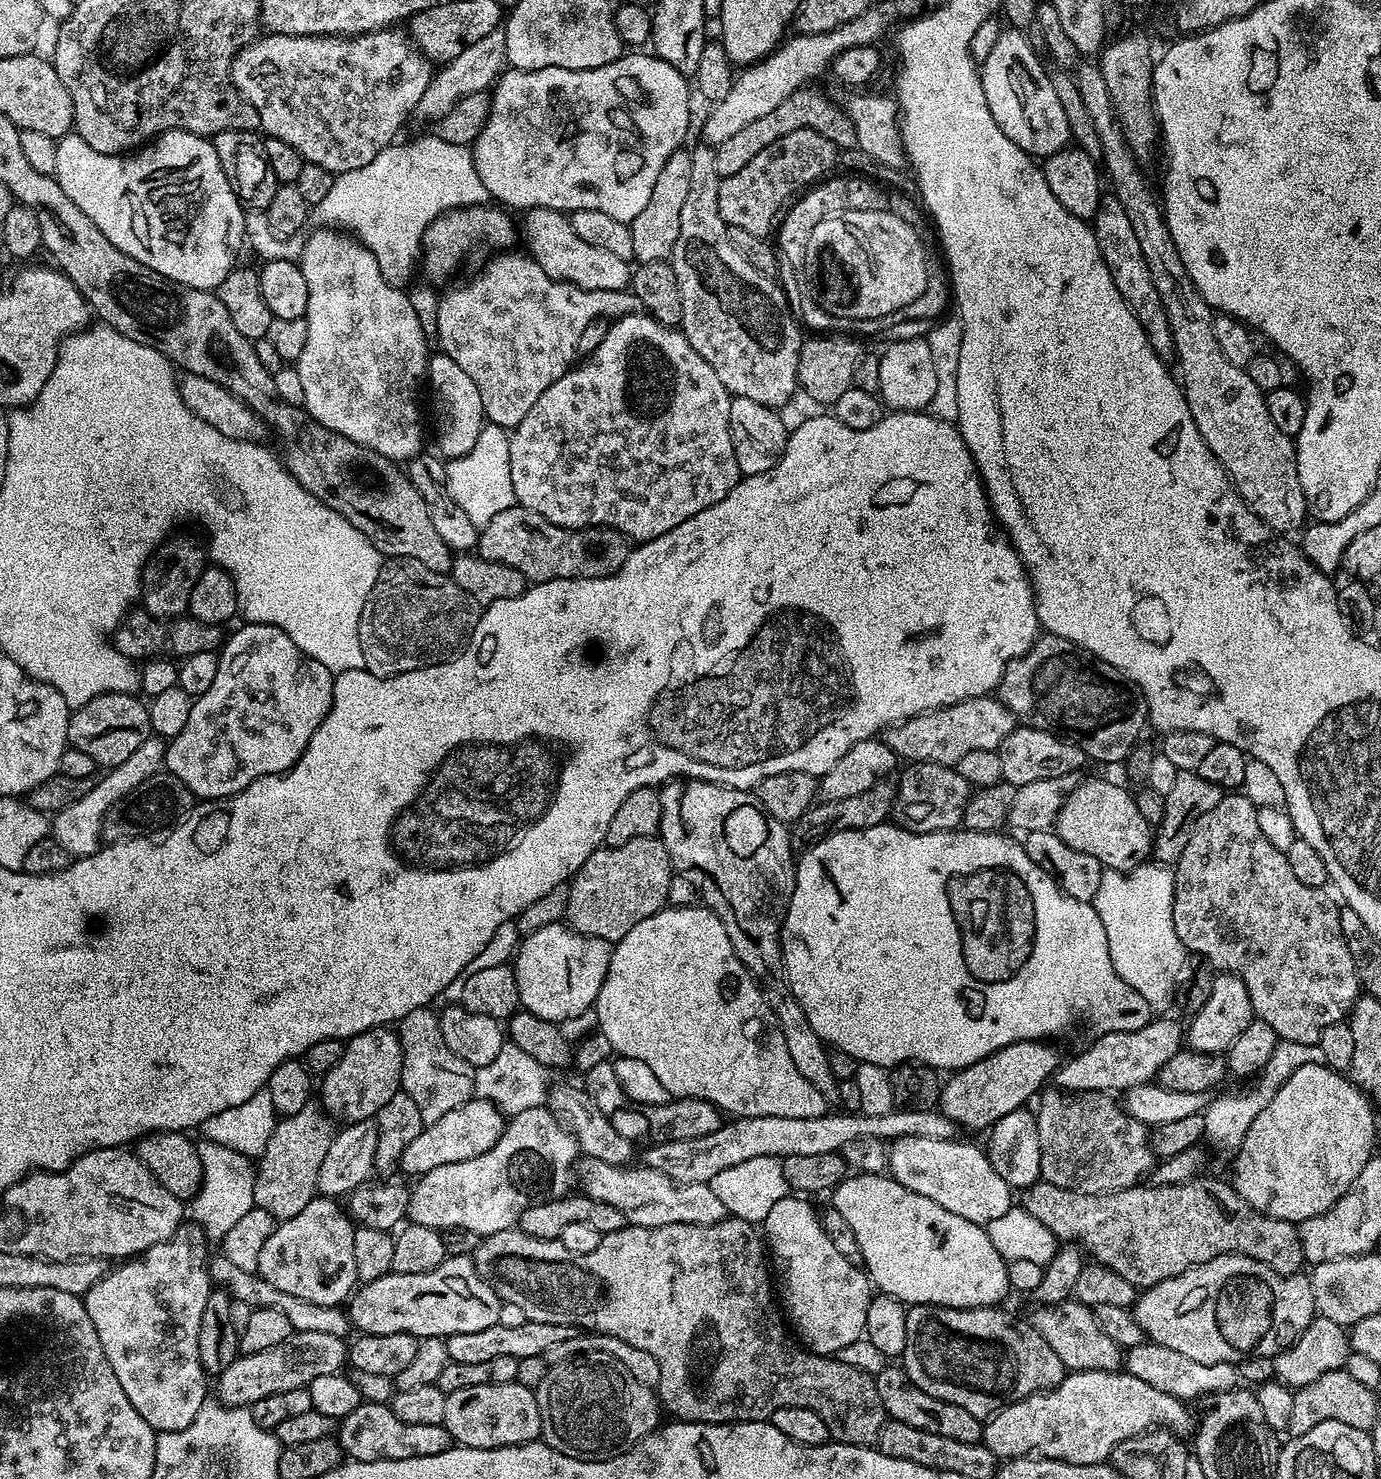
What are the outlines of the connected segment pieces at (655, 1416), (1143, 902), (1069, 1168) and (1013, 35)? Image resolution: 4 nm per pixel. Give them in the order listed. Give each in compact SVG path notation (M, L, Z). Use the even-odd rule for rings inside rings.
M591 1352L585 1356L569 1356L566 1360L557 1360L534 1391L542 1418L540 1431L543 1443L579 1460L607 1460L609 1456L633 1448L646 1434L662 1424L662 1405L657 1393L642 1386L642 1382L637 1382L634 1374L630 1374L630 1370L626 1370L618 1358L610 1358L610 1354Z
M1148 862L1130 872L1105 868L1094 901L1098 918L1102 918L1102 926L1106 926L1106 942L1110 946L1110 962L1114 962L1114 970L1134 990L1138 990L1142 998L1146 998L1153 1010L1160 1010L1175 1001L1176 990L1182 980L1180 971L1184 968L1186 949L1174 930L1172 907L1175 893L1175 871L1171 867Z
M1055 1086L1049 1087L1047 1090L1041 1091L1038 1096L1040 1100L1040 1109L1035 1109L1035 1118L1038 1128L1038 1137L1041 1139L1041 1172L1043 1183L1053 1184L1059 1188L1065 1188L1071 1192L1085 1192L1091 1196L1101 1194L1111 1194L1120 1192L1124 1188L1135 1188L1141 1183L1140 1180L1144 1175L1151 1173L1154 1168L1154 1157L1152 1154L1152 1142L1150 1139L1149 1125L1138 1122L1126 1111L1119 1103L1116 1104L1111 1095L1108 1094L1073 1094L1068 1090L1061 1090Z
M1020 30L1001 31L994 50L990 50L988 57L983 60L979 69L982 90L986 94L986 106L990 106L990 114L994 122L1018 147L1033 158L1047 158L1055 152L1061 152L1069 147L1070 133L1066 110L1062 110L1062 102L1058 102L1058 94L1054 94L1049 73L1040 65L1038 52L1028 44L1028 37Z

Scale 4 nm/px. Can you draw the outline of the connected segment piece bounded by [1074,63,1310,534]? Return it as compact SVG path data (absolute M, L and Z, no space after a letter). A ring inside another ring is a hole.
M1081 63L1075 69L1078 94L1086 104L1086 114L1094 122L1094 130L1100 139L1102 164L1104 160L1107 179L1108 176L1112 179L1111 191L1122 210L1126 210L1126 218L1130 218L1138 246L1142 246L1142 258L1146 258L1146 266L1150 266L1154 290L1158 290L1158 298L1162 298L1168 329L1176 347L1174 360L1180 363L1178 379L1190 406L1194 426L1198 426L1198 434L1202 434L1206 446L1210 446L1214 458L1224 468L1236 487L1236 493L1243 498L1249 510L1263 524L1270 526L1273 533L1292 534L1288 532L1305 527L1304 515L1307 517L1310 512L1302 482L1298 482L1293 437L1282 434L1274 422L1270 422L1265 393L1254 386L1247 370L1234 366L1234 362L1230 362L1218 347L1212 325L1214 309L1204 301L1190 274L1186 274L1182 258L1178 258L1178 248L1170 238L1161 201L1157 193L1156 196L1152 193L1147 178L1140 173L1141 165L1124 141L1120 123L1116 121L1116 110L1112 107L1110 90L1106 90L1106 78L1102 78L1099 67L1092 64Z

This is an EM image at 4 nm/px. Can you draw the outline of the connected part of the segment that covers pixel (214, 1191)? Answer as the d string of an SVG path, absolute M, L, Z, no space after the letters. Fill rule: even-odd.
M202 1140L197 1143L200 1161L203 1164L203 1182L199 1194L193 1197L190 1212L193 1219L213 1241L223 1241L224 1234L255 1207L253 1202L255 1167L253 1161L229 1147L218 1146Z

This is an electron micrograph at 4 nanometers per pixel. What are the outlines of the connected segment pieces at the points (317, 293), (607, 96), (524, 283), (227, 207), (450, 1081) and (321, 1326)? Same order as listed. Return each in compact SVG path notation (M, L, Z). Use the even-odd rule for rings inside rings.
M320 226L315 229L317 232L312 237L304 240L304 249L301 250L299 266L302 275L306 277L306 346L302 346L302 354L299 360L295 361L295 368L302 378L302 394L304 403L302 405L305 412L312 419L316 420L326 430L334 434L342 434L350 442L358 442L378 454L397 462L407 462L414 456L421 455L424 444L424 424L420 421L420 383L423 385L428 371L428 357L430 355L429 341L425 340L423 328L419 325L418 314L411 306L409 293L392 285L383 277L382 270L379 269L378 262L374 254L360 240L353 238L347 231L337 230L335 227Z
M625 54L606 66L598 66L590 70L543 68L529 72L505 71L491 89L492 105L488 111L488 121L484 124L484 129L478 134L475 144L471 145L470 148L478 176L486 186L489 197L509 209L553 208L555 212L565 214L571 214L578 210L602 210L602 214L610 214L610 218L618 218L618 222L631 225L632 220L638 218L638 214L642 214L642 209L646 207L646 202L650 198L651 192L654 191L654 181L657 180L659 172L662 171L662 166L666 166L666 158L670 158L670 154L677 152L683 145L680 143L683 142L684 135L688 132L688 119L692 116L691 110L688 109L690 84L686 77L655 54L636 55L640 54Z
M501 251L499 253L501 256L494 257L477 276L470 277L468 284L460 284L457 288L452 288L448 293L443 293L439 297L440 334L438 344L444 347L441 348L443 355L454 358L454 362L458 362L458 366L462 366L462 370L466 370L466 374L470 374L470 378L474 378L474 386L478 386L478 394L482 394L482 406L487 423L497 424L505 430L511 430L518 422L522 422L522 418L526 418L526 414L530 414L530 406L534 406L534 402L538 402L538 398L542 398L542 394L546 394L546 390L550 386L554 386L554 382L558 378L562 378L570 371L578 356L576 347L582 338L582 330L586 330L586 326L590 326L590 322L601 318L631 316L641 311L638 298L633 296L631 291L590 290L588 292L584 288L576 288L573 284L563 280L550 278L550 274L546 274L546 270L542 270L542 266L537 260L533 260L531 255L525 254L523 251L521 251L522 253L516 251Z
M174 130L173 132L163 132L155 140L143 145L135 154L107 156L98 154L98 150L91 148L80 136L69 134L56 140L55 178L58 186L62 186L62 190L66 190L66 198L70 198L70 202L74 202L74 206L78 206L78 210L82 210L82 214L86 214L86 218L90 218L90 222L94 222L94 226L98 226L98 230L102 230L102 234L106 234L106 238L110 238L110 242L114 242L114 246L118 246L118 250L122 250L122 254L142 262L142 266L150 266L150 270L162 274L167 280L173 280L191 288L215 290L222 282L222 278L226 278L226 274L230 274L233 268L237 267L236 255L240 252L240 244L242 246L245 243L246 208L236 197L236 191L230 186L230 182L222 170L222 162L218 162L218 154L211 139L182 130Z
M431 1007L410 1010L398 1021L398 1035L402 1046L402 1091L414 1100L418 1114L422 1114L424 1124L438 1122L445 1114L450 1114L458 1106L473 1099L475 1093L476 1069L471 1068L442 1038L439 1015Z
M216 1254L210 1260L210 1275L213 1285L219 1286L227 1292L232 1300L241 1300L254 1308L273 1308L282 1310L286 1318L290 1321L293 1332L305 1332L315 1330L321 1334L334 1334L335 1336L347 1337L349 1335L350 1321L347 1311L340 1306L317 1306L314 1302L305 1302L302 1298L294 1298L294 1294L285 1294L284 1291L270 1286L256 1272L243 1272L239 1266L234 1266L230 1258L223 1254Z

